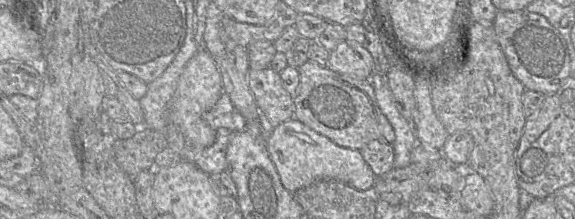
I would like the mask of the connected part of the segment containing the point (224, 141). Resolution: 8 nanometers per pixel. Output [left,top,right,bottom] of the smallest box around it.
[192,131,232,175]

